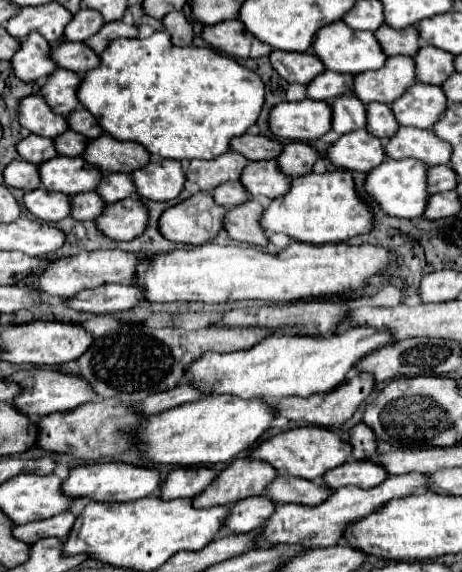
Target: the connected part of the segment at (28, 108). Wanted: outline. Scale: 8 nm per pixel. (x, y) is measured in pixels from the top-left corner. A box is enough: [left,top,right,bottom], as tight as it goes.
[18,95,68,139]

